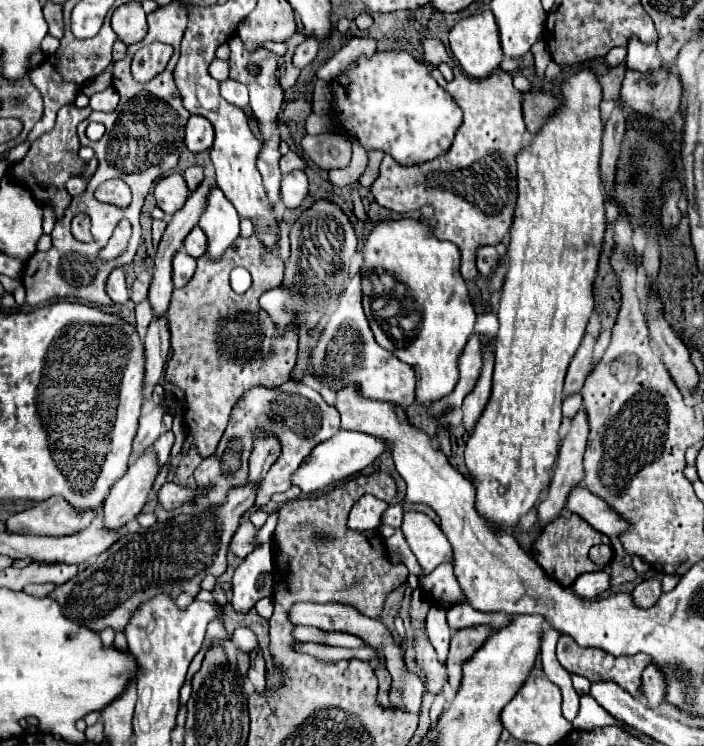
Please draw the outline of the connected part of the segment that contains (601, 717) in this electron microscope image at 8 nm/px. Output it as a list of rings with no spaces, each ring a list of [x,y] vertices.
[[[590,695],[580,697],[580,711],[572,725],[574,729],[594,729],[604,725],[614,725],[622,729],[622,725],[618,725],[618,721],[612,715],[606,715],[606,711],[602,711],[602,707],[598,707],[598,703]]]

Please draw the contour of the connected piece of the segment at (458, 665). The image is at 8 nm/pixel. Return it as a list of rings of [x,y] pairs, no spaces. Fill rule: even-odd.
[[[486,625],[468,627],[456,631],[456,635],[452,637],[446,669],[448,669],[448,683],[454,691],[458,691],[462,681],[462,663],[466,663],[466,659],[470,659],[470,655],[474,655],[474,651],[478,651],[478,647],[488,639],[488,631],[490,627]]]

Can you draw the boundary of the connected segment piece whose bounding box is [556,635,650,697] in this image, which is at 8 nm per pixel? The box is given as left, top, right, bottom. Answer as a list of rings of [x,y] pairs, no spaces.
[[[562,635],[558,639],[558,649],[556,649],[556,655],[558,655],[558,661],[560,665],[568,671],[568,673],[576,673],[576,675],[582,675],[582,677],[610,677],[614,683],[618,683],[624,691],[628,691],[630,695],[638,697],[640,691],[640,675],[644,671],[646,665],[650,665],[650,657],[646,657],[646,654],[639,653],[635,655],[621,655],[614,656],[604,649],[596,649],[596,647],[580,647],[578,643],[574,643],[572,637],[566,637]]]

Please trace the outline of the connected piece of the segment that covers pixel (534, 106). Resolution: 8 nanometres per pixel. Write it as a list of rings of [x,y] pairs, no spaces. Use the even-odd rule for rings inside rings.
[[[530,91],[522,93],[522,115],[526,123],[526,131],[534,135],[548,119],[548,115],[556,107],[556,97],[548,91]]]

